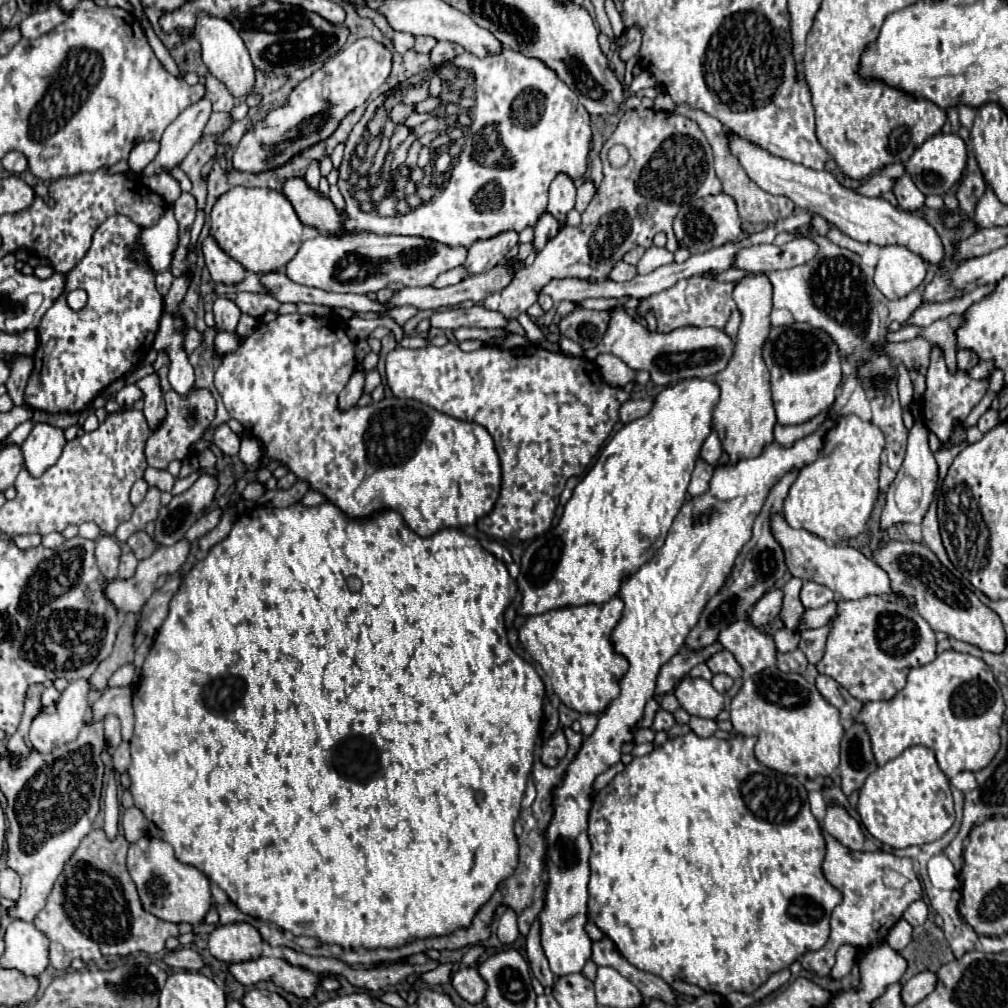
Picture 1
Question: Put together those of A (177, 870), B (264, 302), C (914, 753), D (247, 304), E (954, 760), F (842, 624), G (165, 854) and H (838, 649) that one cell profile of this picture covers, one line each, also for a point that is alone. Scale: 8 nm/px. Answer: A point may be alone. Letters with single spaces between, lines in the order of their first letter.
A G
B D
C
E
F H

